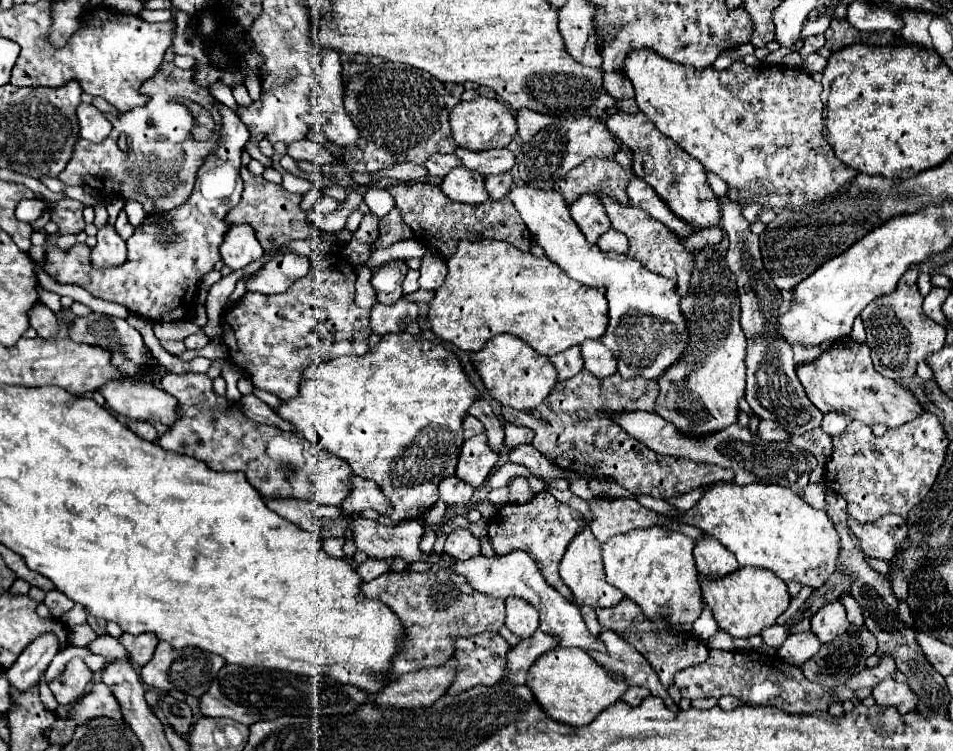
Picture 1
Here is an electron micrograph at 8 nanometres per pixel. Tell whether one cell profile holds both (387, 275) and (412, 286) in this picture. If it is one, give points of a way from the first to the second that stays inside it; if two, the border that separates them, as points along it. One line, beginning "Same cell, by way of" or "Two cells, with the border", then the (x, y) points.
Two cells, with the border (404, 295), (402, 284), (409, 270)

